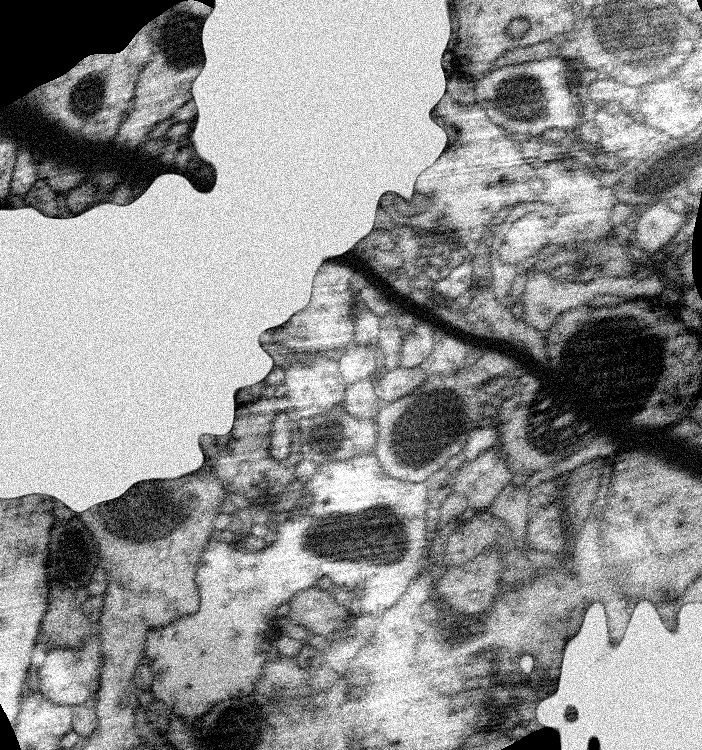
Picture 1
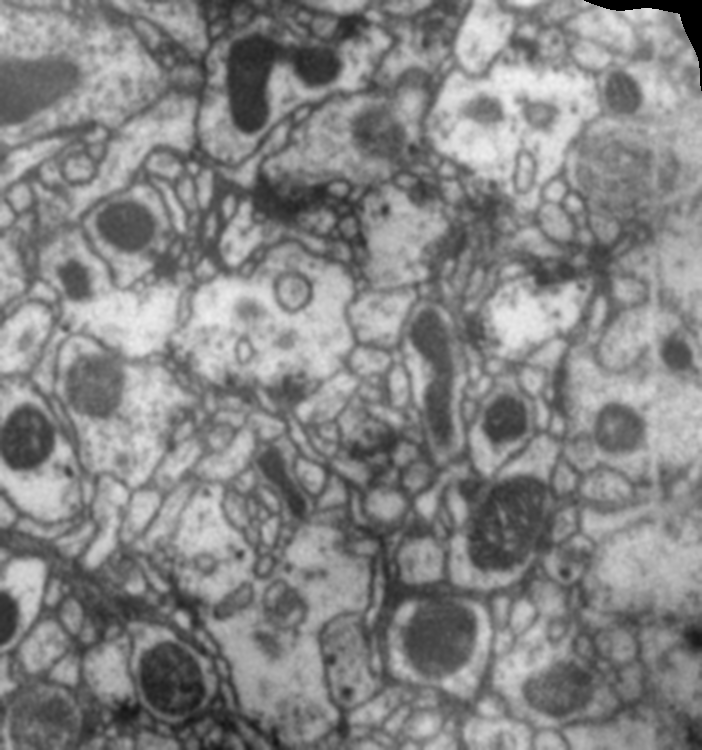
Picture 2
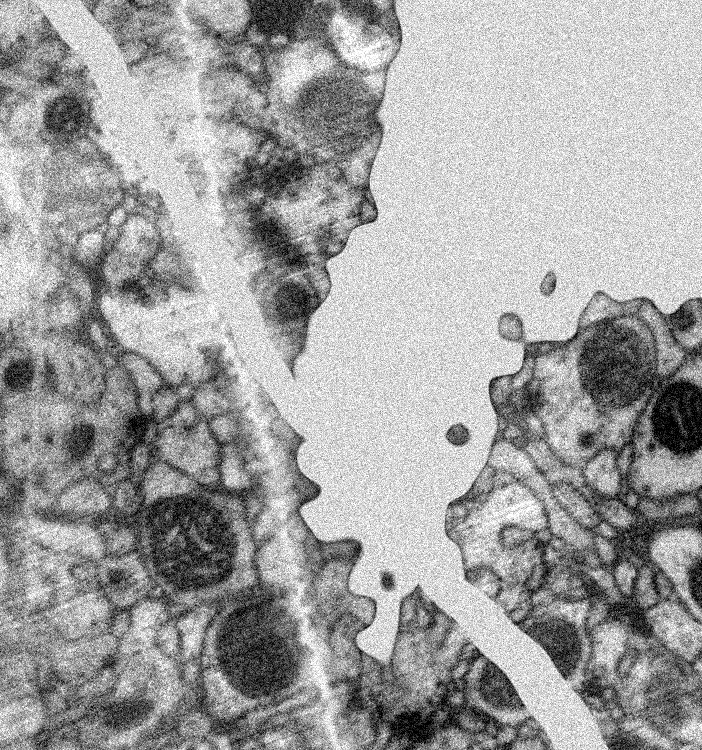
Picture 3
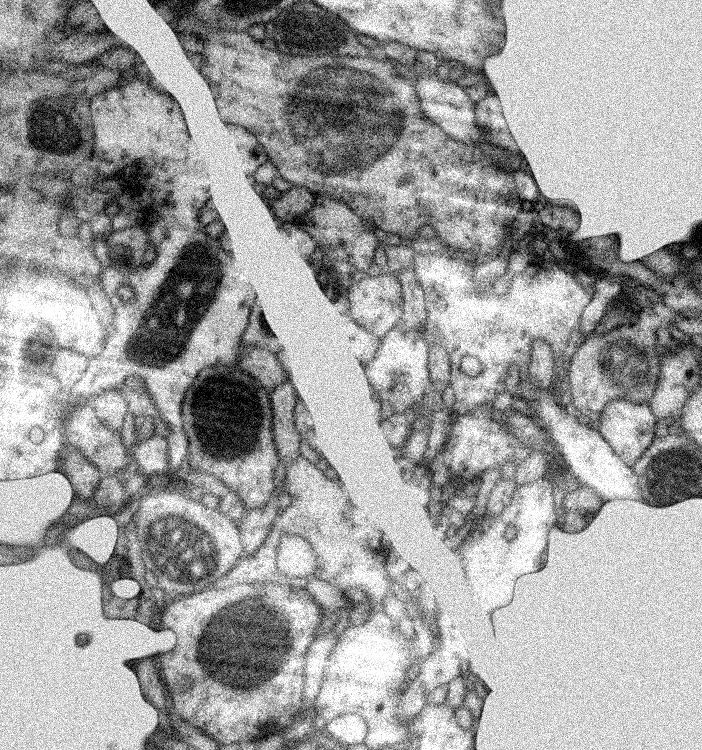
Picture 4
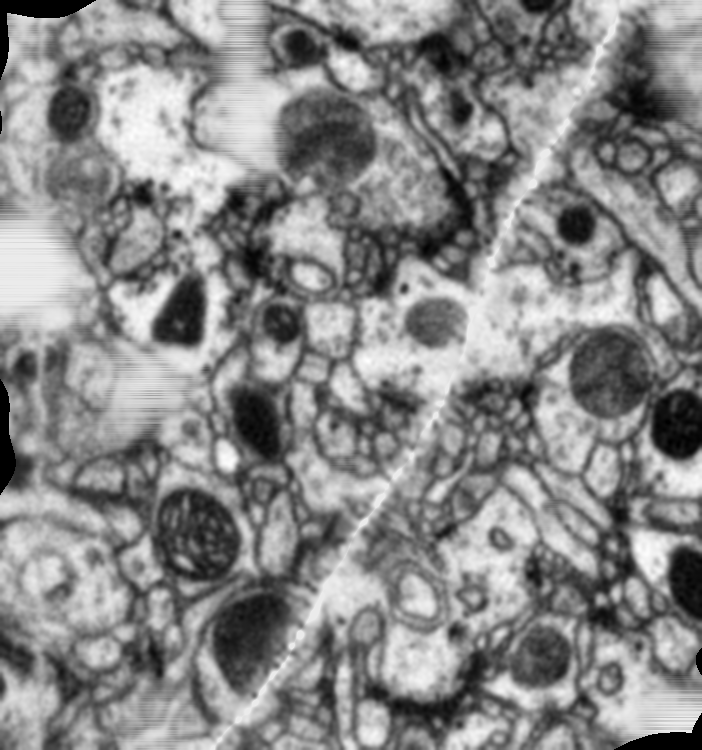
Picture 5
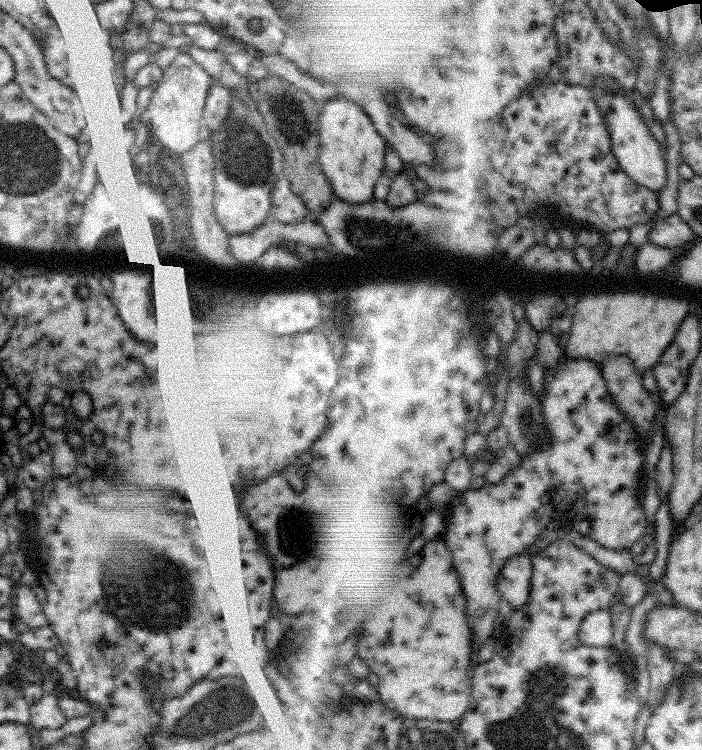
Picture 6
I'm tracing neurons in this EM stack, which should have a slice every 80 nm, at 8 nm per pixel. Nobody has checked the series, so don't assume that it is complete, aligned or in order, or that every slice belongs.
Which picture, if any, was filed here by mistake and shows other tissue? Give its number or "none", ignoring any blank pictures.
6

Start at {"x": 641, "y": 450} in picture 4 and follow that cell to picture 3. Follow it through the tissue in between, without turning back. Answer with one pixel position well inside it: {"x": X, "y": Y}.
{"x": 603, "y": 475}

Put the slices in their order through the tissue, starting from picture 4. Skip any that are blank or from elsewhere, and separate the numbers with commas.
4, 1, 5, 3, 2

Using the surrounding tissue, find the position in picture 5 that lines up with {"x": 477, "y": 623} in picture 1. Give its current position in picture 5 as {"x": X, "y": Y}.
{"x": 57, "y": 375}

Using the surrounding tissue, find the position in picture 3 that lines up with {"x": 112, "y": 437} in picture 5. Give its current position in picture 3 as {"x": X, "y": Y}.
{"x": 104, "y": 448}

